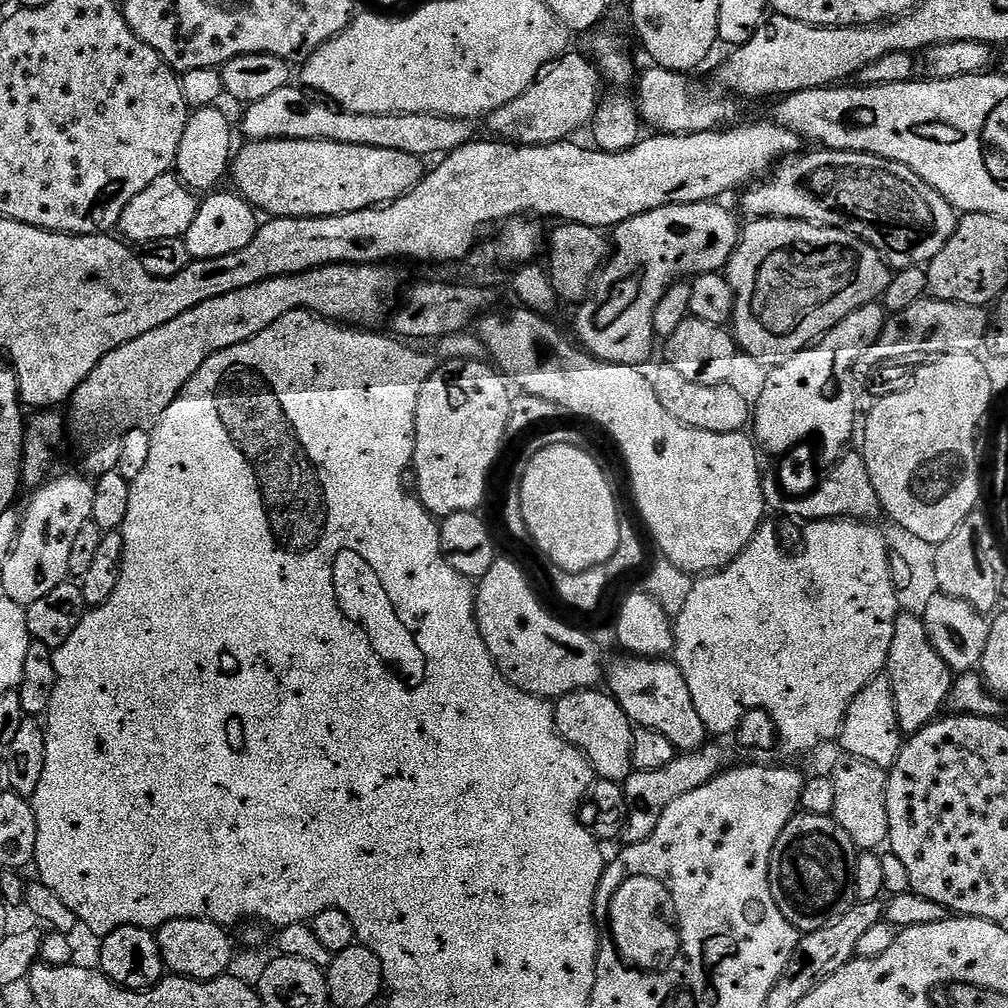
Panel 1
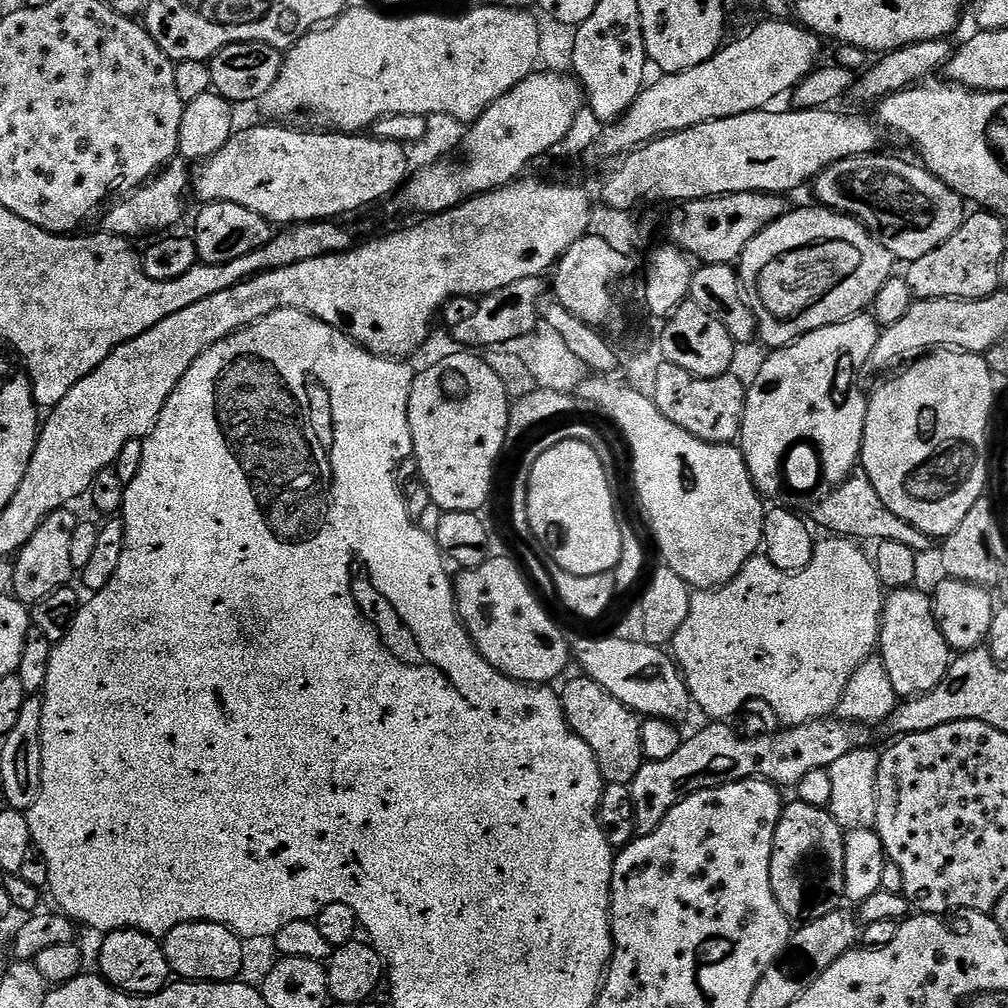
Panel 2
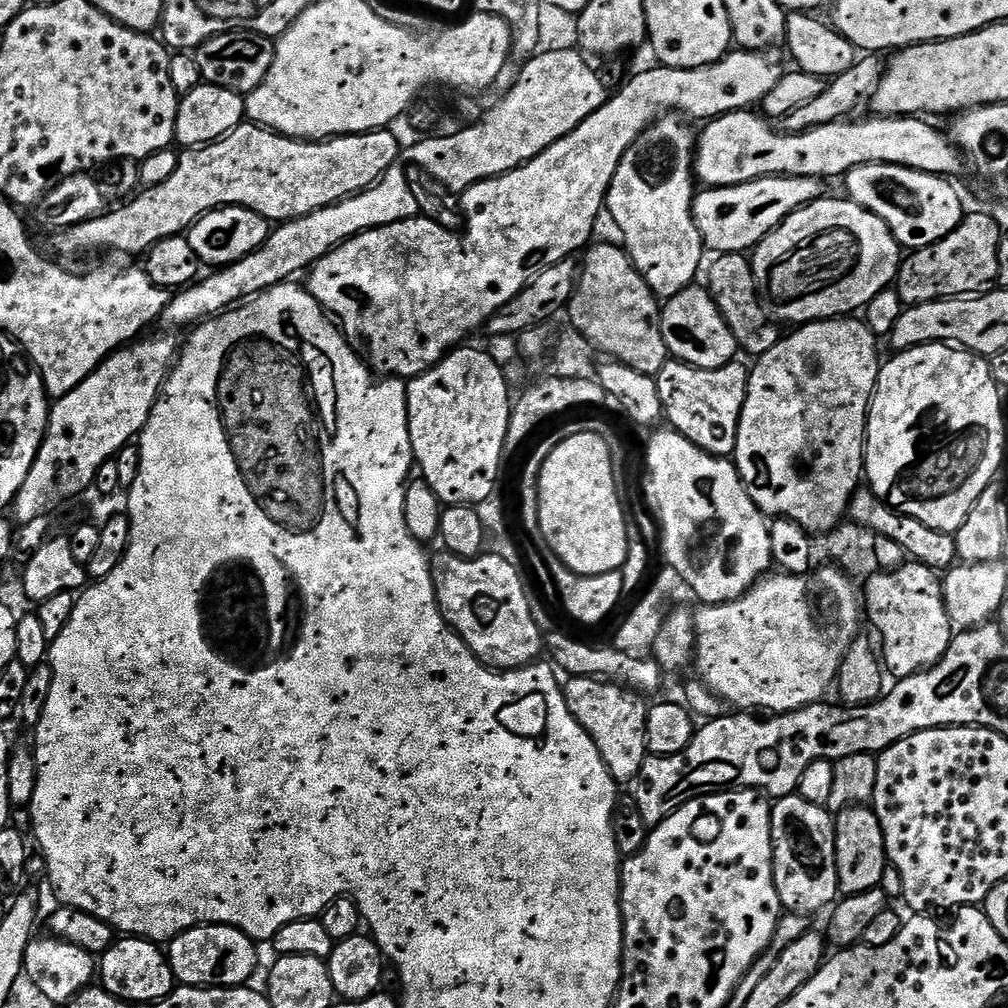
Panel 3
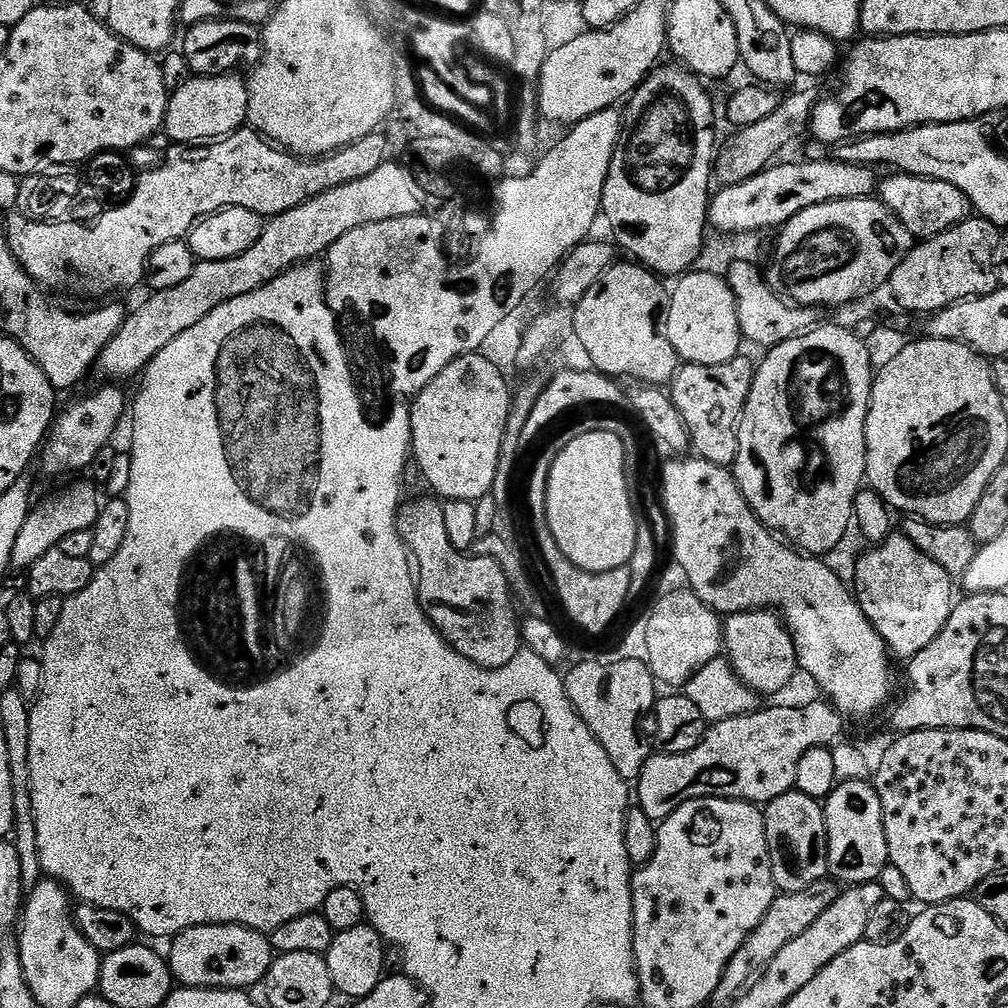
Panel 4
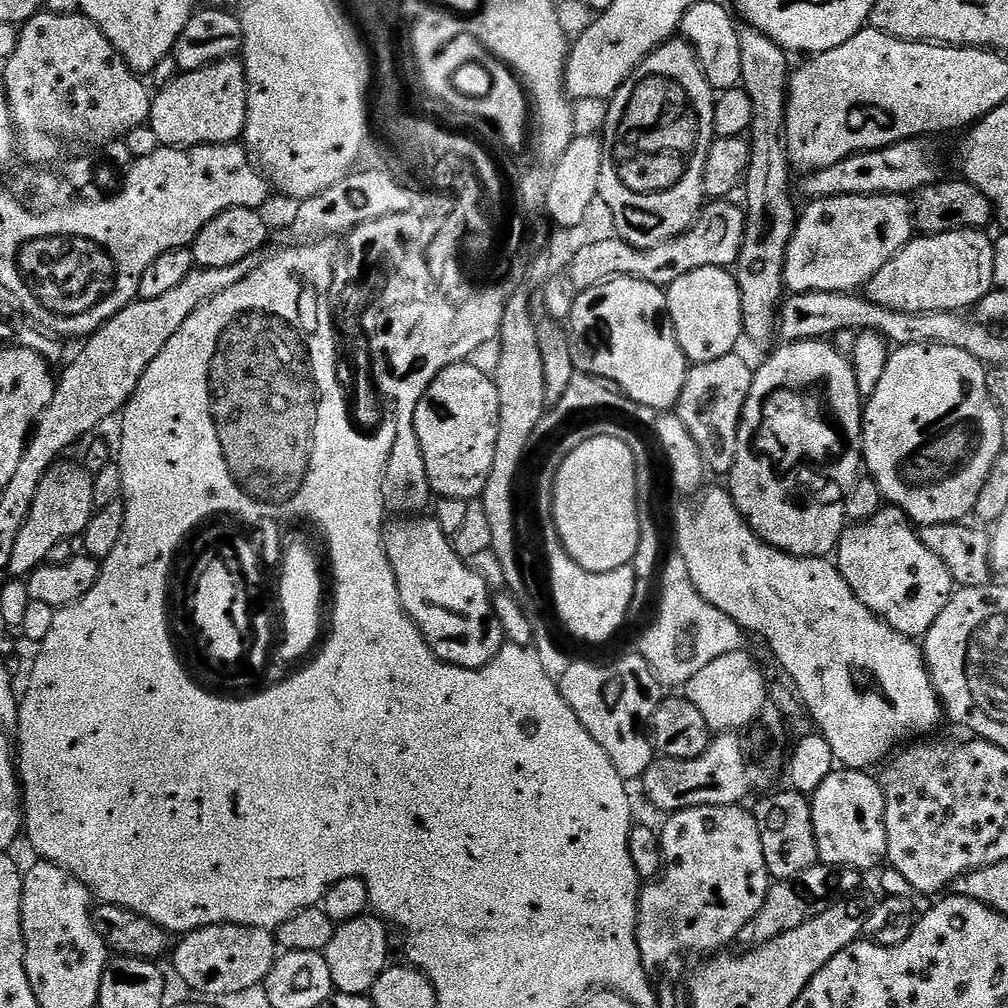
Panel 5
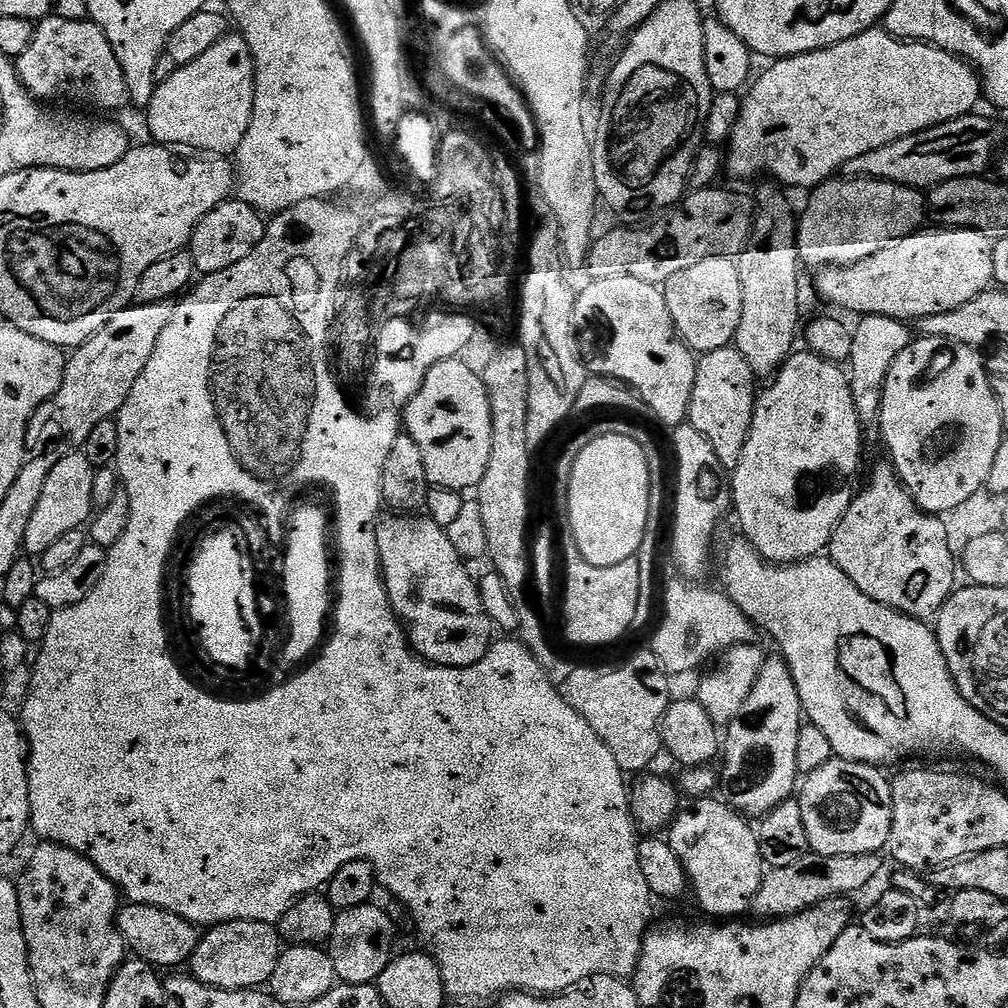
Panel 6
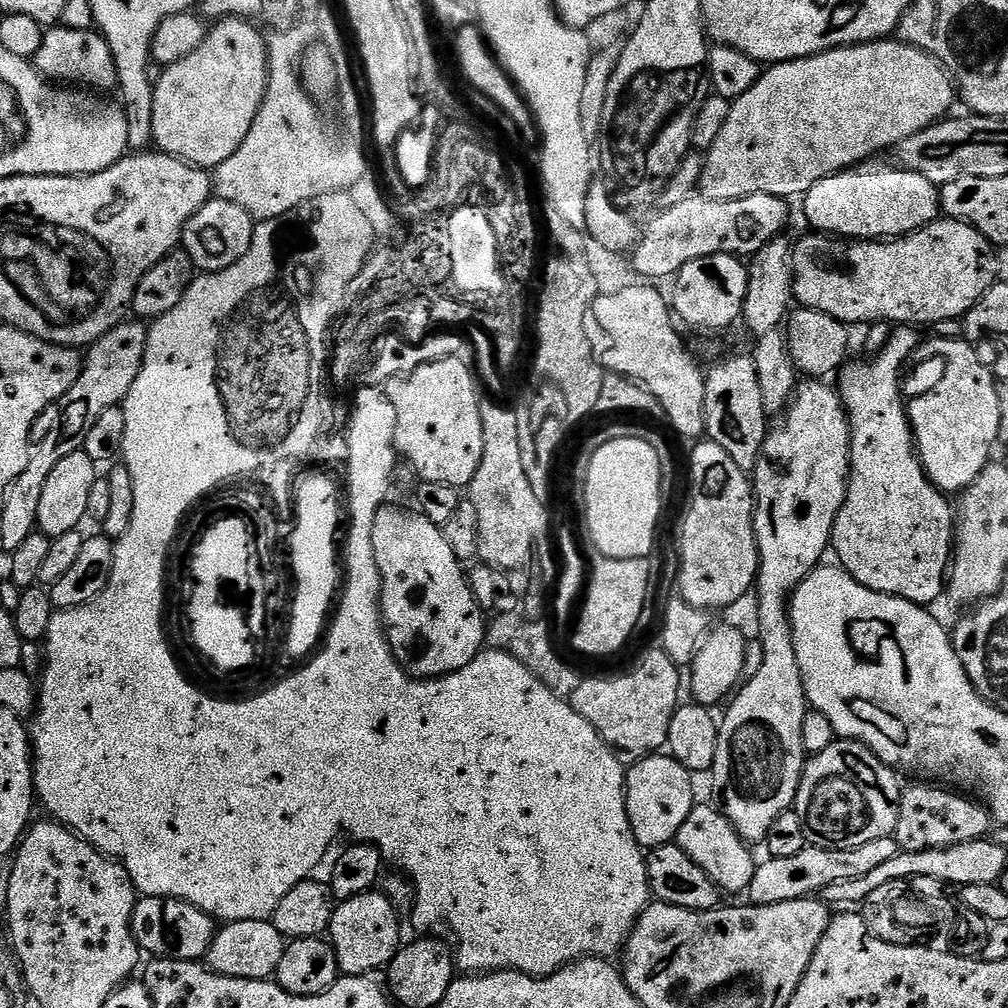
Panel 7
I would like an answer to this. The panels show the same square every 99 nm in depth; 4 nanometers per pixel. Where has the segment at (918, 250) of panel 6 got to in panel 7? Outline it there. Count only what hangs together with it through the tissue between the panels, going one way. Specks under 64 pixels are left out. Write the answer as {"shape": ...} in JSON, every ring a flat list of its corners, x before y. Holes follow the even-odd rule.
{"shape":[[937,218,932,223,920,228,917,232,911,232,909,236,899,238,888,238,883,242,873,242,870,240,846,240,843,238,833,238,827,234,808,234,797,244,793,243,790,248,790,263,792,266,792,294,795,303,802,308,809,308,822,314,830,314,830,318,841,320,843,324,855,326,864,324,871,326,877,322,887,322,892,326,921,326,920,324,944,324,947,320,959,321,968,315,971,308,977,304,984,295,998,282,998,262,996,261,997,249,978,230,974,230,969,224,964,224,961,220,949,220,947,218]]}

